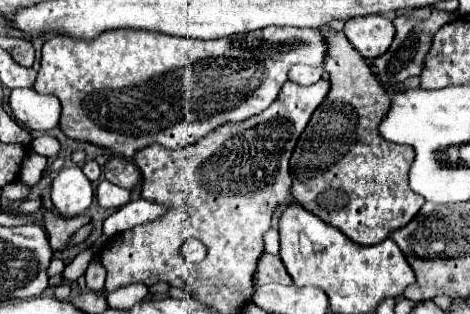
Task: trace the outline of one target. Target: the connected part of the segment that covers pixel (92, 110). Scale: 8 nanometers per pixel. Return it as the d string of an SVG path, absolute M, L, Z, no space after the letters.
M266 27L228 39L200 41L172 37L156 31L104 31L94 39L74 39L54 35L42 47L38 79L34 89L44 95L56 95L62 103L60 129L66 137L110 149L114 155L132 157L138 149L160 143L168 149L182 149L198 143L210 131L224 123L240 123L262 113L286 81L288 69L296 63L322 65L326 59L326 41L320 29Z

